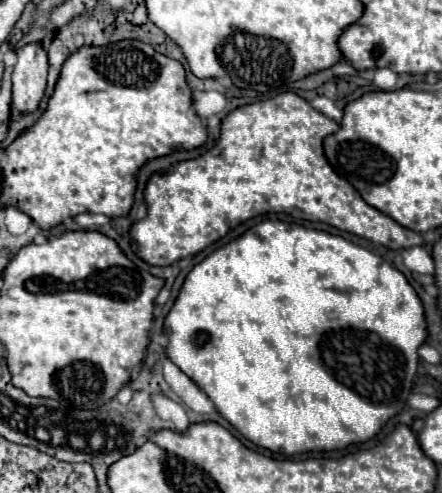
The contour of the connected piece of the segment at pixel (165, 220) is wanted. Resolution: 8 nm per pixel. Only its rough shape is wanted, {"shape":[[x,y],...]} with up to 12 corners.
{"shape":[[295,93],[233,109],[207,153],[149,177],[135,255],[173,265],[263,213],[389,249],[419,233],[321,151]]}

